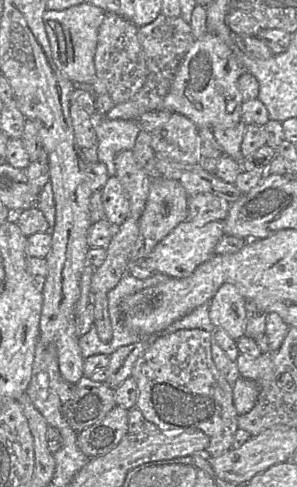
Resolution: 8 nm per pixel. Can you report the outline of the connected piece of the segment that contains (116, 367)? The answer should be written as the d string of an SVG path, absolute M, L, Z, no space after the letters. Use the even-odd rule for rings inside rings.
M139 341L117 349L110 356L110 363L105 369L107 379L105 383L112 388L119 386L131 377L135 362L144 354L149 341Z

